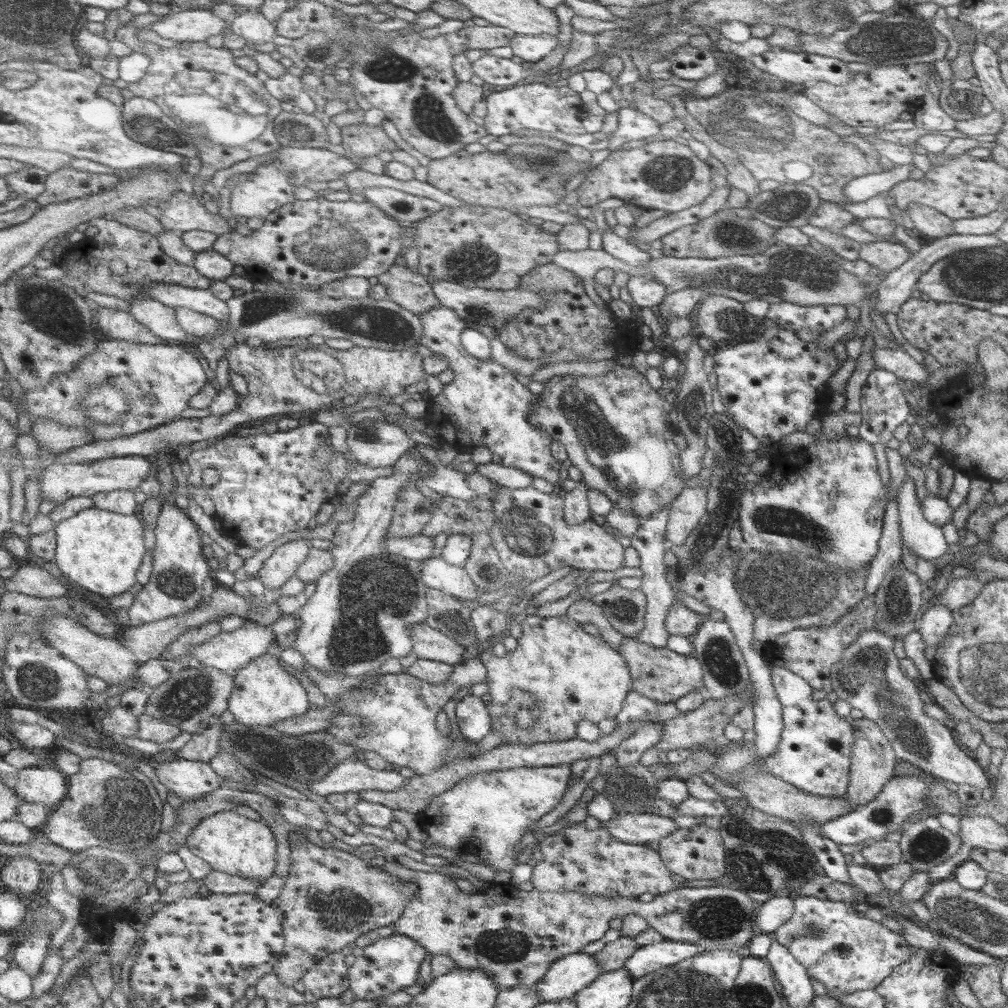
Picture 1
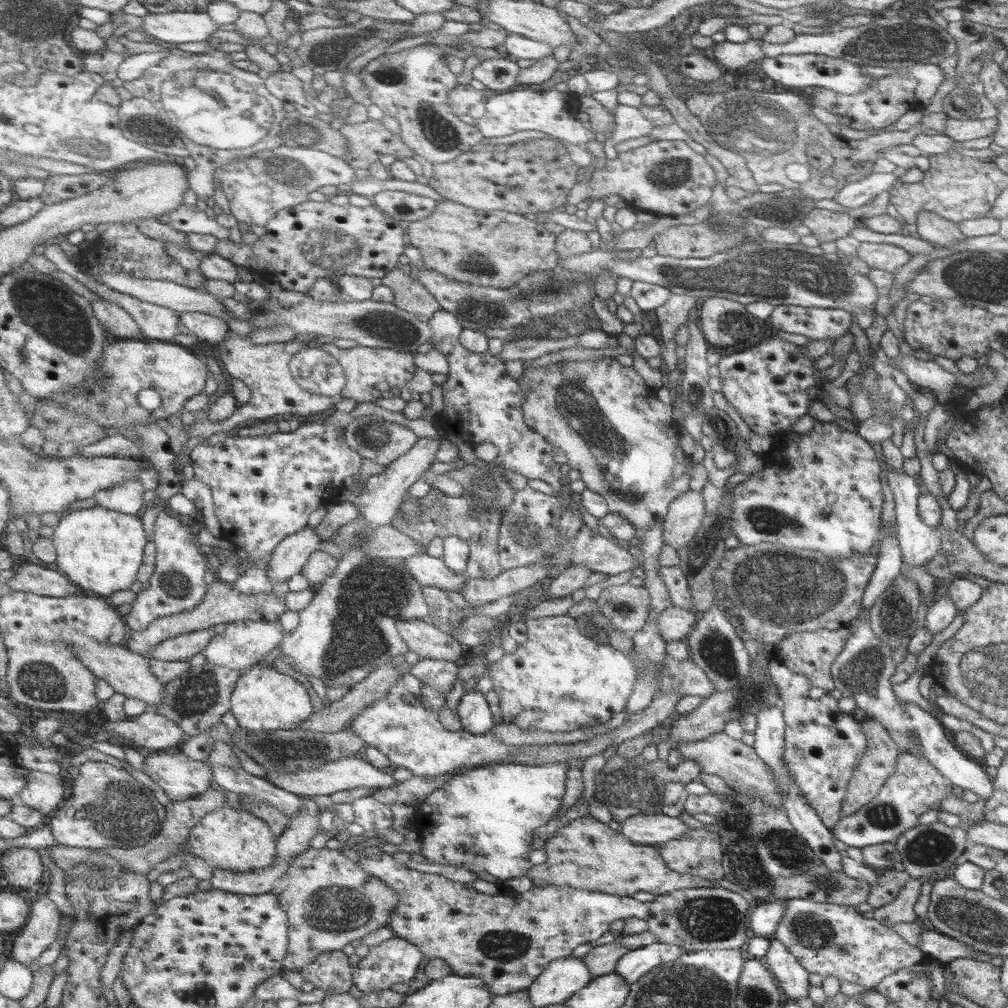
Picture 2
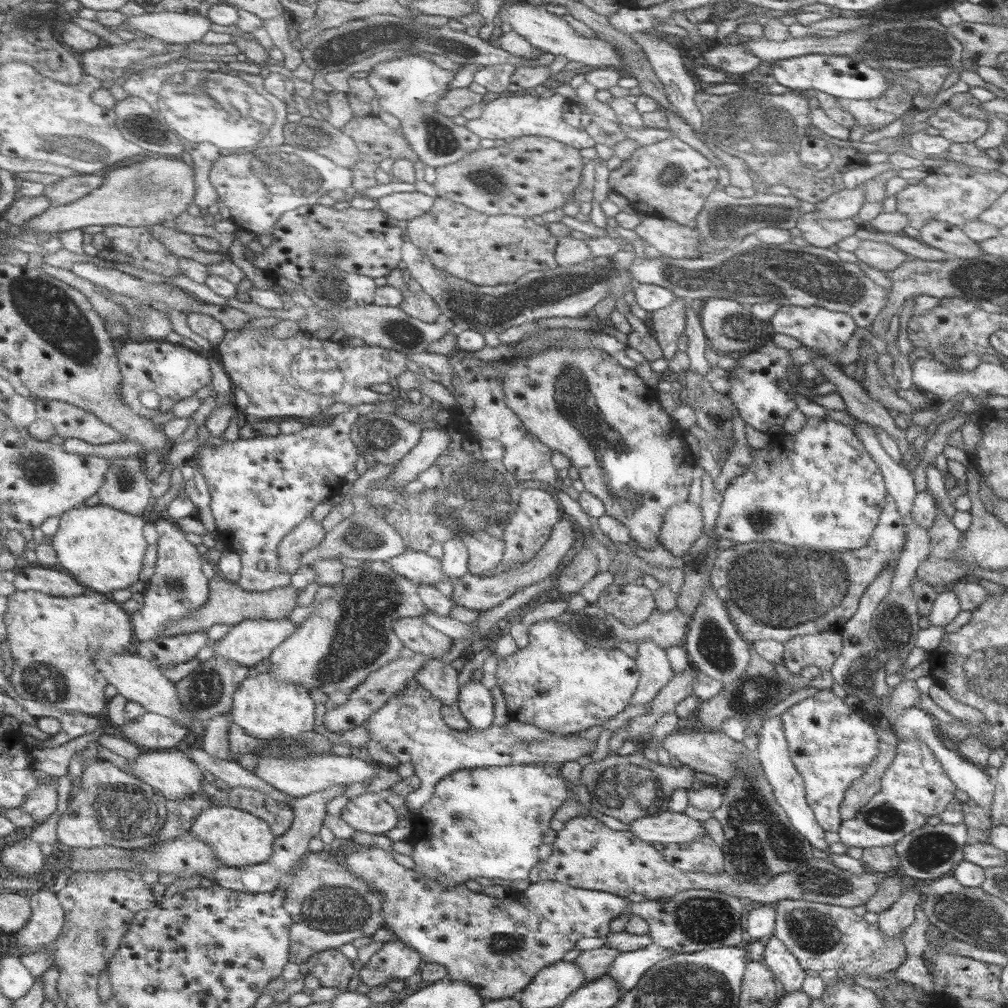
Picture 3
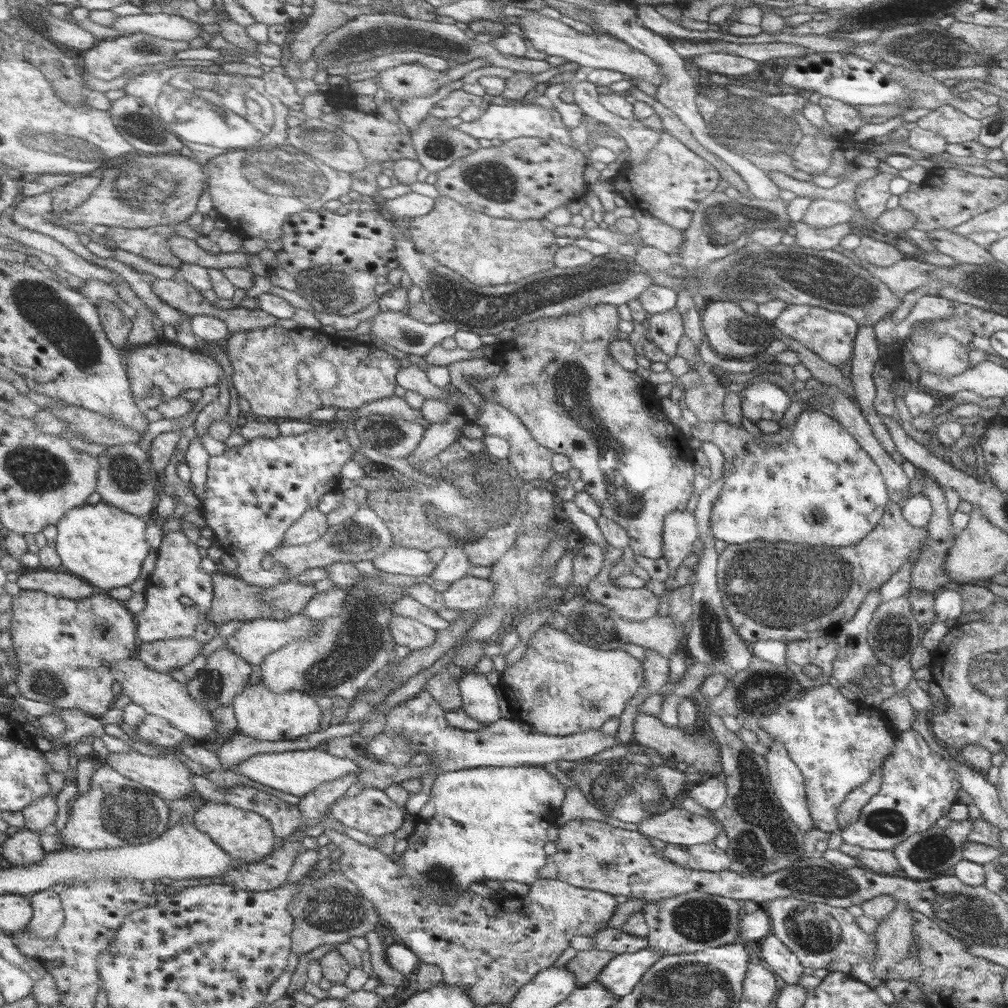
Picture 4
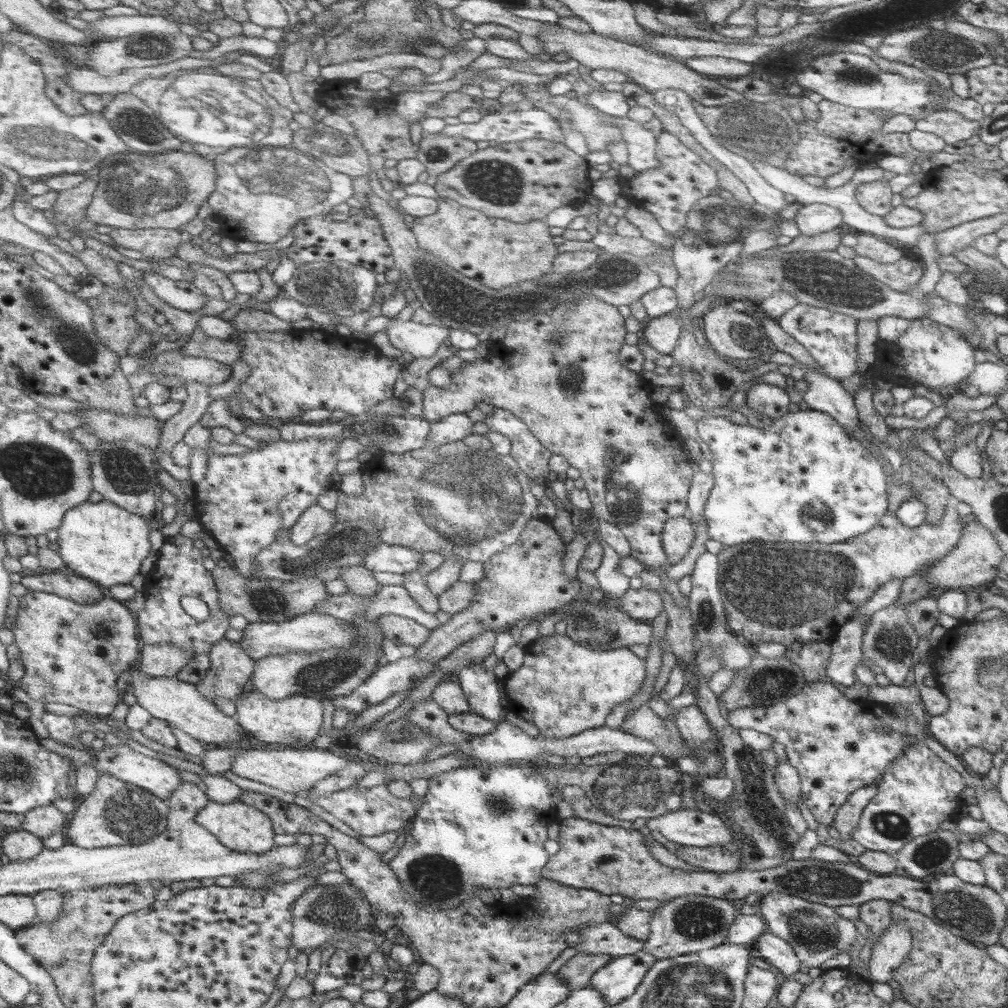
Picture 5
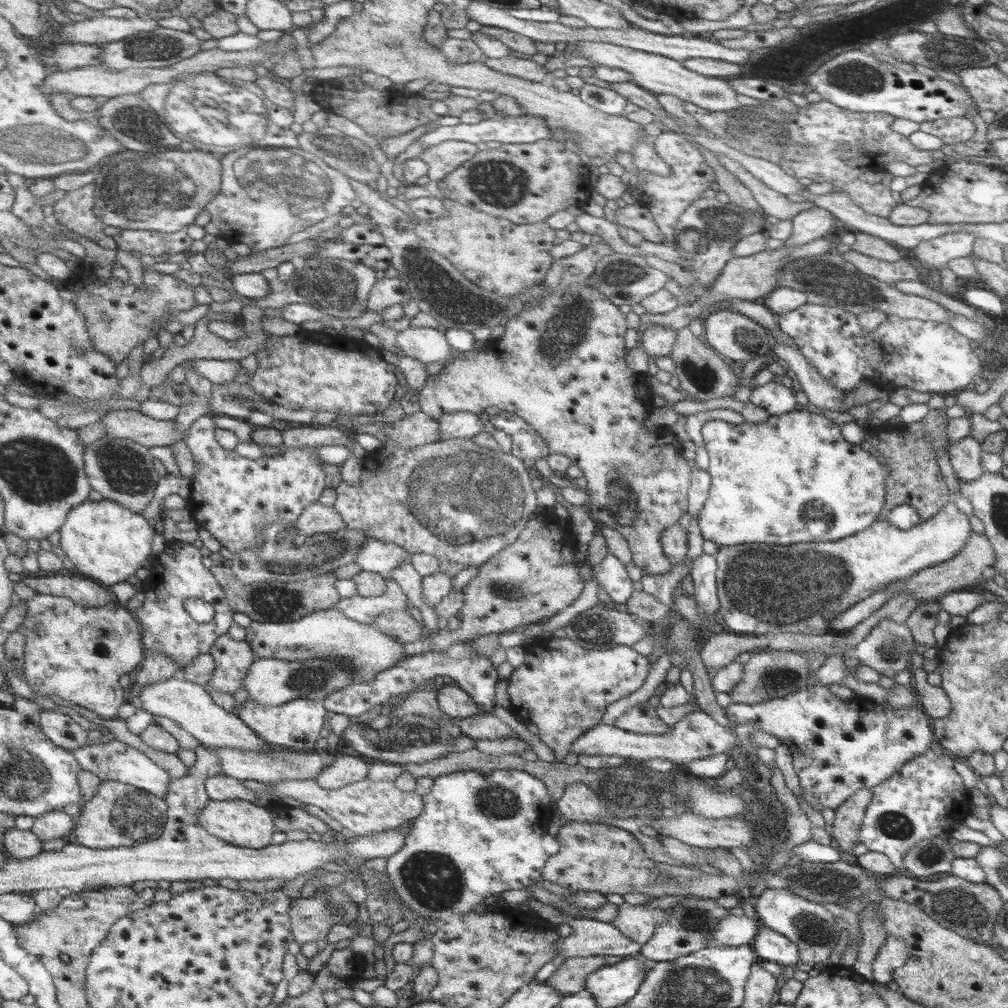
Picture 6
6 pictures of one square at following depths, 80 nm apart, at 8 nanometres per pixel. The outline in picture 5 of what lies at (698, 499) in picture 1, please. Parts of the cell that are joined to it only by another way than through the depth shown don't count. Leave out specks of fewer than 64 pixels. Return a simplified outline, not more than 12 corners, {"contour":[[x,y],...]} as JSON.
{"contour":[[684,516],[664,526],[668,564],[680,562],[695,540],[694,526]]}

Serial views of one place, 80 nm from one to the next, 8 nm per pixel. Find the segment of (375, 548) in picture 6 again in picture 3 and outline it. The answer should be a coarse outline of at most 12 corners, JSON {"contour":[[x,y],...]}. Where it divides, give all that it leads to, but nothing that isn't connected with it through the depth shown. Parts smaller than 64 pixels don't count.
{"contour":[[406,550],[385,562],[418,585],[446,581],[441,560]]}

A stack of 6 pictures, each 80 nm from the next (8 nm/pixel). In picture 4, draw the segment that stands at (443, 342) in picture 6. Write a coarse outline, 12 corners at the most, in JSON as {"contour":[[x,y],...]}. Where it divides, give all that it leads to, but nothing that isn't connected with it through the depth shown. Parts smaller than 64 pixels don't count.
{"contour":[[396,310],[369,321],[371,340],[414,356],[457,332]]}

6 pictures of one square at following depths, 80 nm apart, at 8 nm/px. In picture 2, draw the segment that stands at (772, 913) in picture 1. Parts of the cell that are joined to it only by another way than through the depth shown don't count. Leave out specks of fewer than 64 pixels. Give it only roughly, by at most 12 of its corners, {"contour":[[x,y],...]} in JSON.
{"contour":[[786,900],[761,902],[751,913],[752,935],[773,938]]}

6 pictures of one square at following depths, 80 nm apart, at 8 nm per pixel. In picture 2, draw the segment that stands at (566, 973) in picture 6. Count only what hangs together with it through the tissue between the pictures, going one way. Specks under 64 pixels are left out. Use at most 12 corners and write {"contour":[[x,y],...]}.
{"contour":[[616,940],[583,956],[593,978],[616,972],[629,951]]}

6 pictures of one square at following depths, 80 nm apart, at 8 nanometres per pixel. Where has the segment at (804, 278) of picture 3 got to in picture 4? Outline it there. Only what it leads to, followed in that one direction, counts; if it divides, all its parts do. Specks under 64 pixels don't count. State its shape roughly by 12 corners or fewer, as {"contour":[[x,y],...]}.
{"contour":[[747,244],[651,284],[810,305],[874,327],[902,303],[835,250]]}

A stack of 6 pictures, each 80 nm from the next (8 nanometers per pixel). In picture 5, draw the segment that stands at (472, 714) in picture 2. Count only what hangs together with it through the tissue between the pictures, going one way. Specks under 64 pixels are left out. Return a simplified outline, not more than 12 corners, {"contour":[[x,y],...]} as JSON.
{"contour":[[482,663],[456,670],[470,712],[502,721],[496,676]]}

